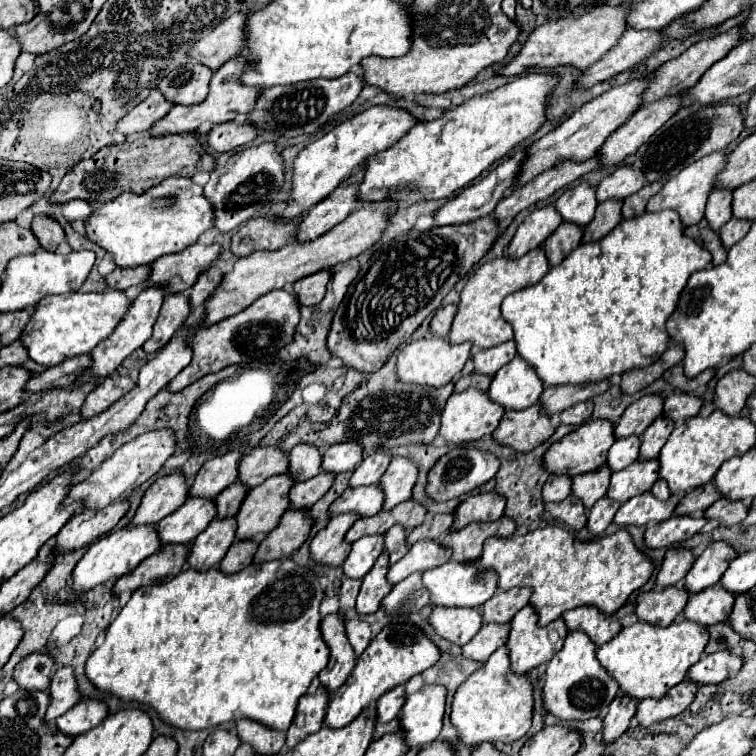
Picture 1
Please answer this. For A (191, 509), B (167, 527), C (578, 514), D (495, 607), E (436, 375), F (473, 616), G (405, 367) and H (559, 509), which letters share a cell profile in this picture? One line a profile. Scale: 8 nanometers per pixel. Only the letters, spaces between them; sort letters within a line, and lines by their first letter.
A B
C H
D
E G
F

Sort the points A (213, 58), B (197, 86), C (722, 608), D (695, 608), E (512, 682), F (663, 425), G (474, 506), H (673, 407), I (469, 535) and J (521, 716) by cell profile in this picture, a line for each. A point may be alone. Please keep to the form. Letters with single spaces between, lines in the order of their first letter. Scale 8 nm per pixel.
A
B
C D
E J
F
G
H
I

